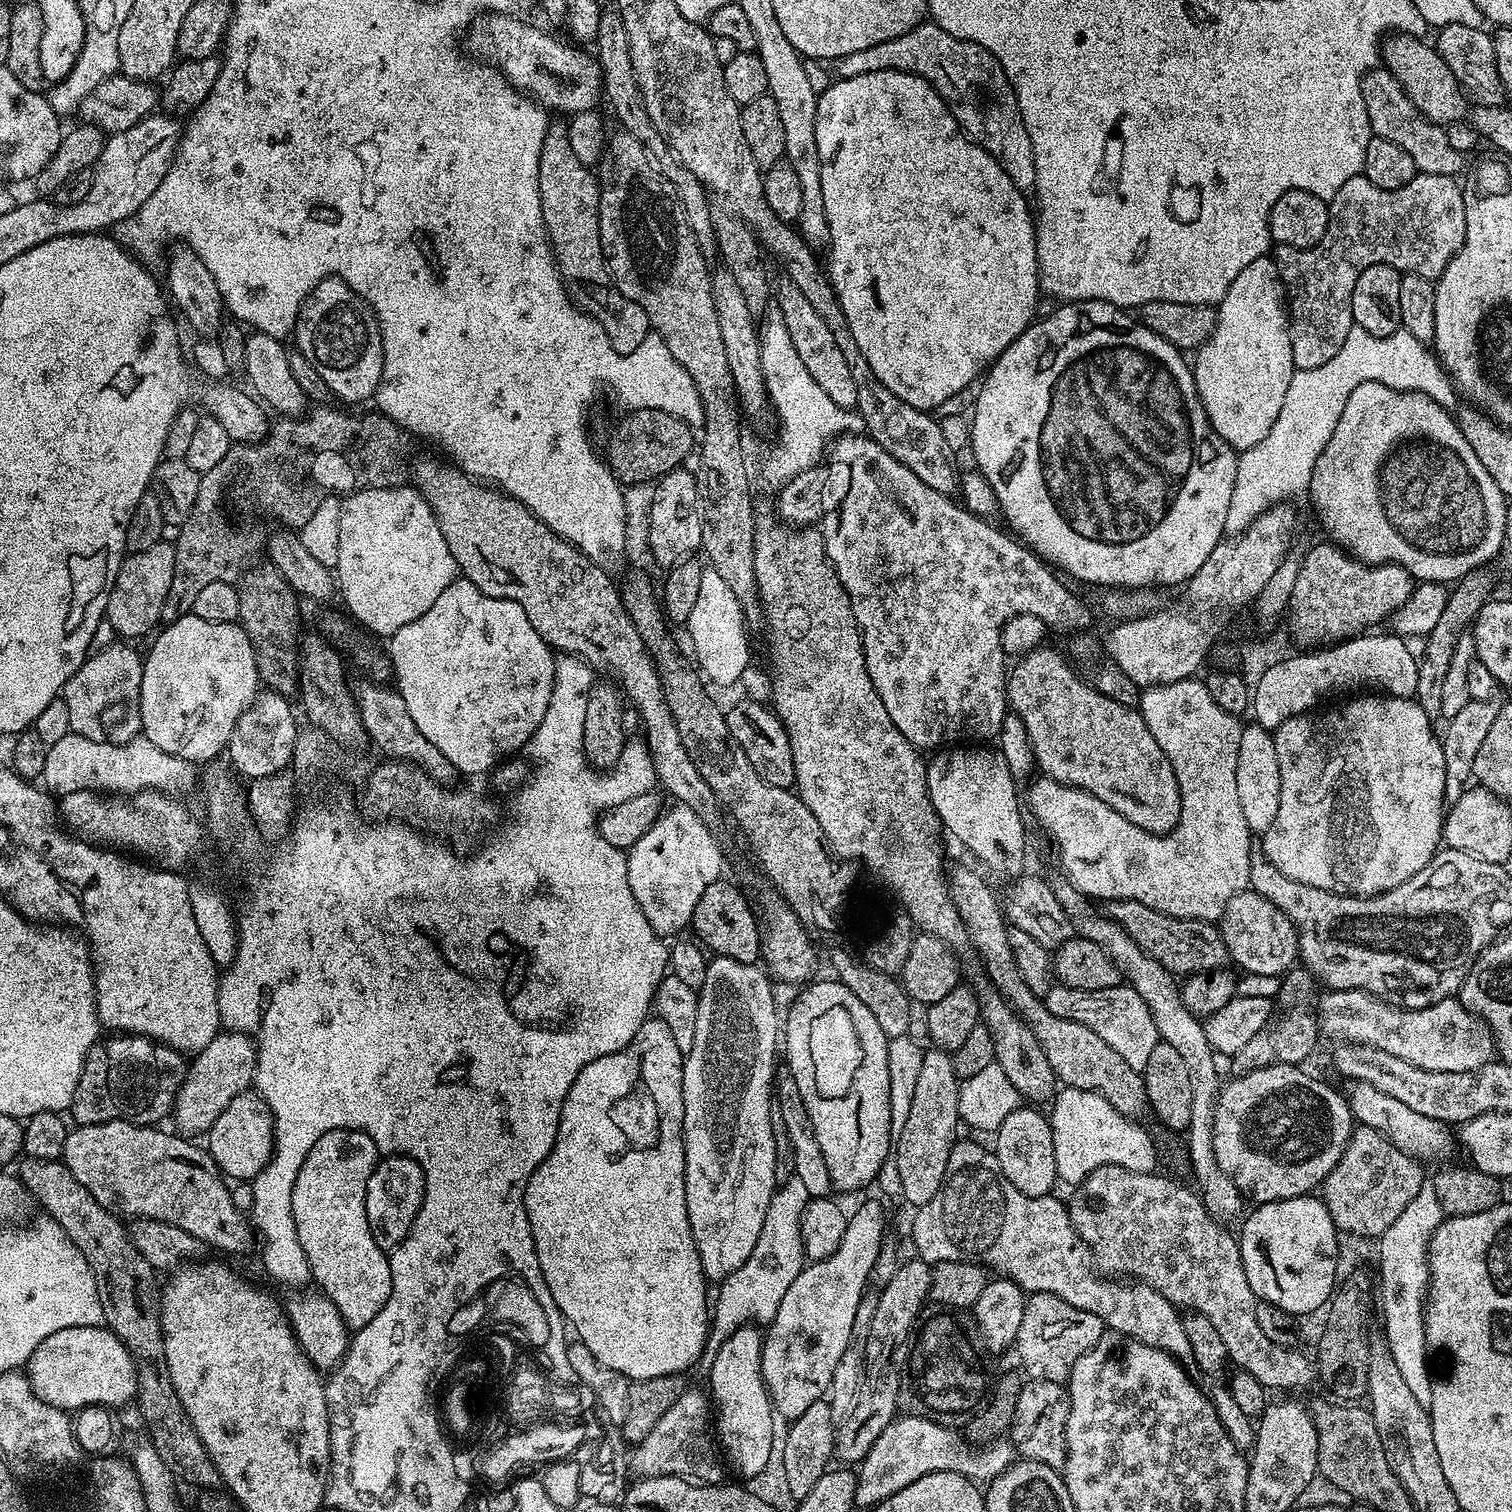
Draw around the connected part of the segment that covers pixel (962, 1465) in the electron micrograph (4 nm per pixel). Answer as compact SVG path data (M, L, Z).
M923 1415L894 1418L878 1434L878 1442L870 1446L858 1465L864 1481L854 1492L857 1505L871 1509L873 1506L894 1495L898 1490L910 1486L918 1478L931 1472L963 1472L965 1478L973 1482L991 1482L1014 1462L1014 1449L1008 1442L992 1442L987 1446L974 1447L959 1440L951 1427Z

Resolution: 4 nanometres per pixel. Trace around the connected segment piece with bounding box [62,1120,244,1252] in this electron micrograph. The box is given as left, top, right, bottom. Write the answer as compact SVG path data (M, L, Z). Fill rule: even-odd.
M122 1120L73 1127L64 1143L62 1163L105 1211L121 1217L132 1216L136 1220L156 1220L184 1232L193 1241L205 1240L216 1248L238 1251L244 1244L239 1226L240 1212L212 1158L203 1147L195 1148L192 1145L195 1143L179 1135L167 1136L160 1130L156 1126L126 1124Z

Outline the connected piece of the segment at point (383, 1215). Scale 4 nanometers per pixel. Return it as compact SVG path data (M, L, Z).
M391 1155L385 1160L383 1157L372 1171L372 1179L368 1182L367 1205L369 1225L385 1245L395 1246L408 1237L420 1212L424 1201L424 1171L418 1162L406 1155Z

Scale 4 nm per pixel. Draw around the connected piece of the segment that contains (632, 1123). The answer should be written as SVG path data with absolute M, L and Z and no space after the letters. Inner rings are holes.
M649 1018L645 1020L644 1025L638 1030L638 1034L634 1034L634 1038L625 1048L609 1056L598 1058L594 1062L586 1065L578 1074L578 1078L574 1078L574 1082L564 1099L564 1104L560 1108L560 1125L556 1131L554 1146L546 1159L538 1166L538 1170L534 1170L534 1174L526 1182L526 1190L524 1191L524 1209L528 1215L528 1225L532 1231L532 1241L536 1247L536 1261L540 1267L540 1273L544 1275L546 1286L549 1287L550 1294L553 1295L557 1310L561 1314L566 1314L569 1321L572 1319L572 1324L576 1327L577 1334L580 1335L580 1338L578 1338L579 1343L585 1346L590 1353L591 1359L594 1358L598 1363L605 1364L608 1370L624 1378L627 1376L655 1375L659 1372L672 1371L673 1368L682 1368L684 1364L692 1360L692 1357L696 1356L700 1348L700 1342L703 1341L706 1343L708 1338L704 1334L704 1302L701 1296L700 1277L697 1276L697 1271L702 1266L702 1261L698 1251L698 1245L694 1239L692 1225L688 1223L688 1208L684 1205L684 1139L682 1133L682 1121L684 1119L684 1099L682 1098L684 1058L685 1053L680 1048L678 1042L675 1041L674 1034L667 1028L665 1022L657 1018Z

